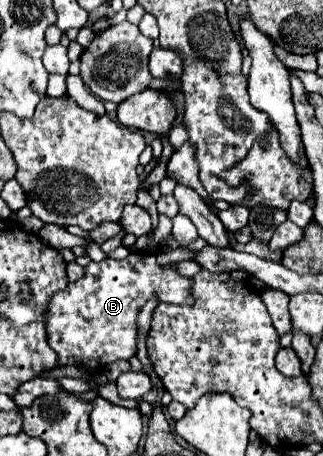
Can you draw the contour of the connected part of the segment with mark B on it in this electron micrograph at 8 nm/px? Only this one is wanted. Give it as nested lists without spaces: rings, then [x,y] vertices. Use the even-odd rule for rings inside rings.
[[[157,250],[157,252],[131,252],[125,260],[105,258],[103,262],[89,262],[89,266],[85,268],[85,276],[83,276],[81,280],[71,282],[65,292],[57,292],[57,294],[53,296],[53,300],[49,302],[47,328],[49,328],[49,346],[57,352],[57,356],[59,356],[59,360],[57,360],[59,366],[67,366],[67,364],[83,364],[83,366],[87,366],[87,368],[91,368],[91,364],[95,364],[95,366],[107,366],[107,364],[111,364],[111,362],[115,362],[115,360],[121,360],[121,358],[123,358],[123,360],[129,360],[131,356],[135,356],[135,354],[137,354],[137,318],[139,318],[141,308],[149,302],[151,296],[157,296],[159,302],[173,302],[173,304],[187,304],[187,306],[193,304],[193,294],[191,294],[193,278],[179,274],[179,272],[177,272],[177,262],[169,262],[169,264],[159,266],[159,264],[157,264],[157,254],[159,254],[159,250]]]

